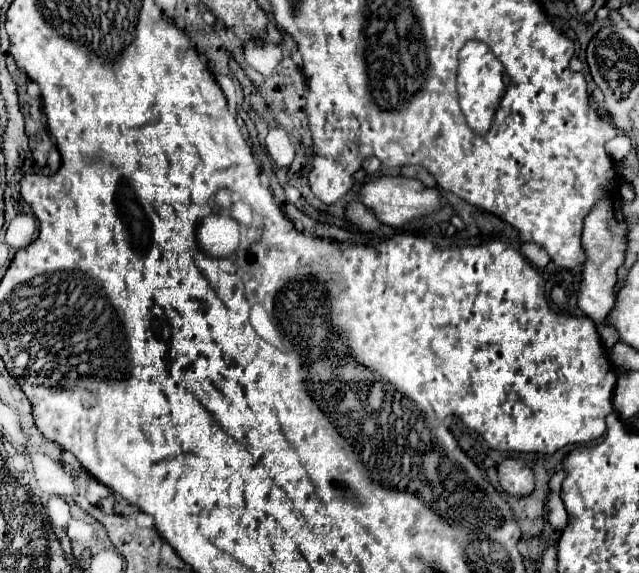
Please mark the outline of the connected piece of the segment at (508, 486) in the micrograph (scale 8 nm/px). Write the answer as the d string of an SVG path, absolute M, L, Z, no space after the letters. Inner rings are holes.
M520 459L503 460L497 466L499 484L511 496L529 496L535 488L535 478L530 467Z

